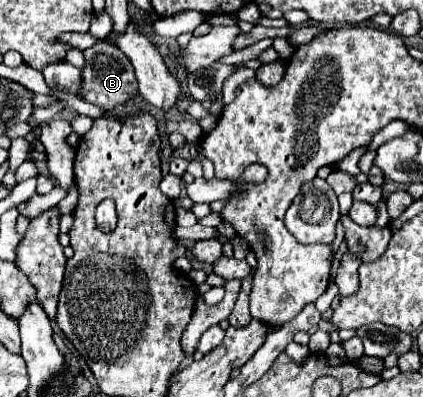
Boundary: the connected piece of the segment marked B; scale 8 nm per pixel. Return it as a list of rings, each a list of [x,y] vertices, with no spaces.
[[[97,41],[93,47],[83,51],[85,55],[85,67],[83,67],[83,89],[81,97],[89,103],[95,103],[107,111],[113,111],[117,105],[123,105],[139,95],[139,89],[135,87],[135,73],[131,67],[131,61],[123,51],[107,41]]]

